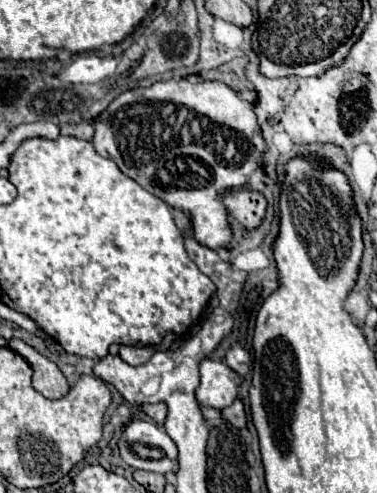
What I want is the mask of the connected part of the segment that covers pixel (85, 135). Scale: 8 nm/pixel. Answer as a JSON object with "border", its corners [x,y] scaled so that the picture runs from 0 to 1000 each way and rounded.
{"border":[[[220,245],[210,254],[162,254],[162,274],[194,274],[204,282],[241,282],[247,258],[231,245]]]}

